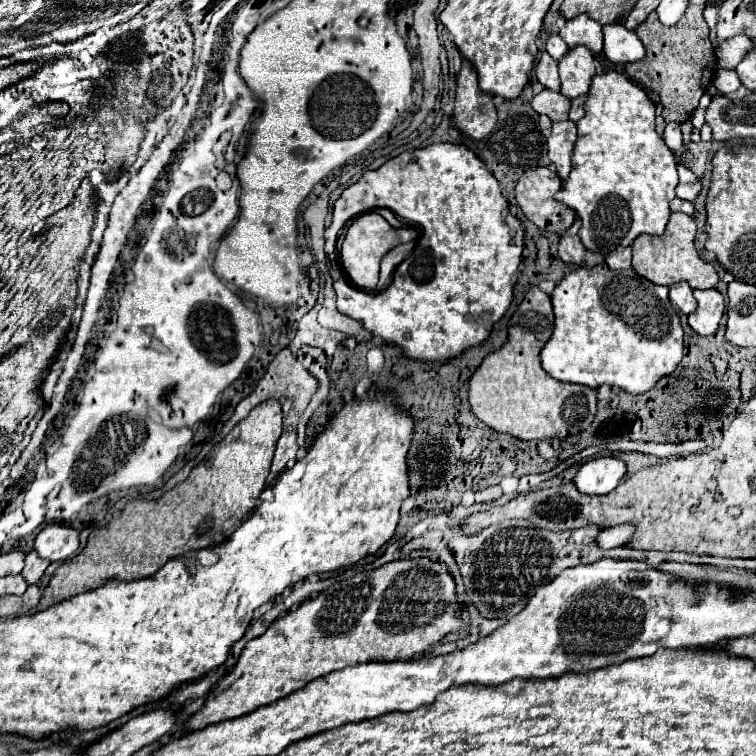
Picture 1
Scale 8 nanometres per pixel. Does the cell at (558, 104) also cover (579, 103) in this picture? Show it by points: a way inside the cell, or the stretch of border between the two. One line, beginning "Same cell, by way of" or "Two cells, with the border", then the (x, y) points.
Two cells, with the border (568, 119), (568, 115), (572, 106), (571, 99)

